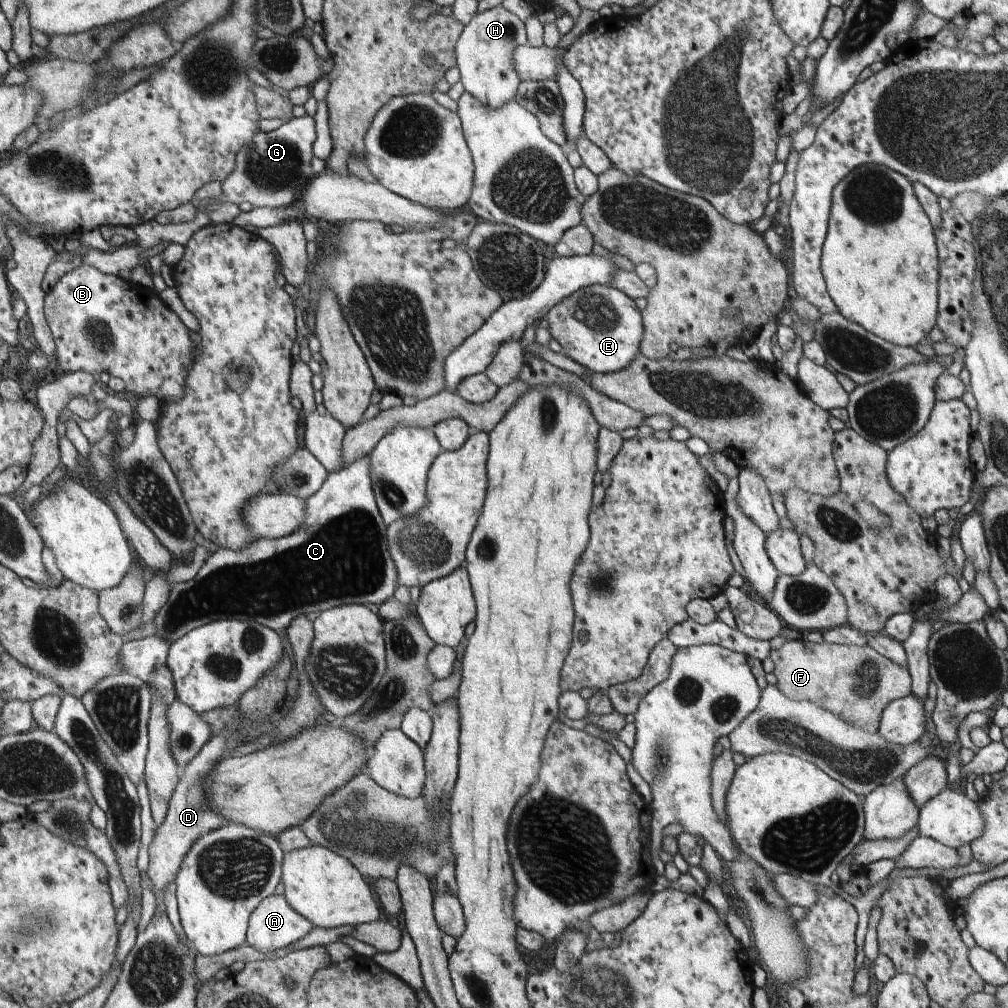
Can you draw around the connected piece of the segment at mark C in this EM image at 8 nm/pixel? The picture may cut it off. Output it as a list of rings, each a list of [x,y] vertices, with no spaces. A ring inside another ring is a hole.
[[[362,457],[359,461],[352,463],[349,467],[340,468],[340,470],[332,471],[328,473],[326,480],[322,483],[322,486],[312,493],[307,499],[305,499],[305,514],[307,519],[303,520],[303,523],[290,534],[280,538],[256,538],[251,542],[251,545],[246,545],[240,550],[223,549],[219,548],[214,553],[209,554],[202,564],[200,570],[194,578],[188,581],[173,584],[171,591],[169,592],[168,600],[166,604],[156,613],[153,618],[154,636],[164,639],[167,643],[172,644],[183,637],[186,633],[190,633],[193,628],[208,624],[212,621],[219,621],[222,619],[230,620],[240,619],[241,621],[254,621],[261,625],[267,626],[272,630],[284,630],[289,627],[292,621],[300,615],[308,614],[308,612],[323,612],[325,610],[339,607],[342,605],[351,604],[377,604],[380,605],[388,598],[392,598],[394,591],[399,586],[398,582],[398,568],[396,568],[394,560],[391,558],[389,552],[389,546],[387,545],[387,525],[383,521],[383,517],[379,511],[379,505],[375,501],[375,493],[372,490],[371,476],[369,475],[370,469],[369,457]]]

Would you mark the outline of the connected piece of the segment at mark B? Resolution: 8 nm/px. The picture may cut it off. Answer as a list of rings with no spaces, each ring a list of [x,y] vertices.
[[[83,264],[66,272],[51,289],[51,292],[46,293],[43,311],[55,342],[55,353],[57,354],[59,370],[63,370],[66,373],[78,373],[82,371],[91,375],[108,372],[111,377],[121,378],[125,382],[126,390],[136,392],[140,397],[155,396],[162,402],[173,403],[185,396],[185,381],[189,376],[189,370],[194,362],[194,358],[198,356],[199,348],[190,339],[189,328],[180,321],[180,318],[174,311],[168,306],[164,306],[164,302],[158,298],[158,292],[154,292],[154,289],[142,287],[131,280],[126,282],[126,280],[122,280],[122,277],[106,274],[100,272],[100,270],[94,268],[92,265]]]

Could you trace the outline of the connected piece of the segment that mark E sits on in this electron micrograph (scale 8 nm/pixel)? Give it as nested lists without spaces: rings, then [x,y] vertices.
[[[590,285],[578,289],[555,304],[545,319],[552,338],[561,344],[564,354],[584,368],[597,373],[625,369],[638,357],[643,340],[642,311],[635,299],[610,285]]]

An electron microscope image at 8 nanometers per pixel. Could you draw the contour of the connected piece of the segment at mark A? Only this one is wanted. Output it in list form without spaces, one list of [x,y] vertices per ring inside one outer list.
[[[284,895],[265,898],[250,915],[246,944],[268,954],[304,938],[313,924],[295,911]]]

